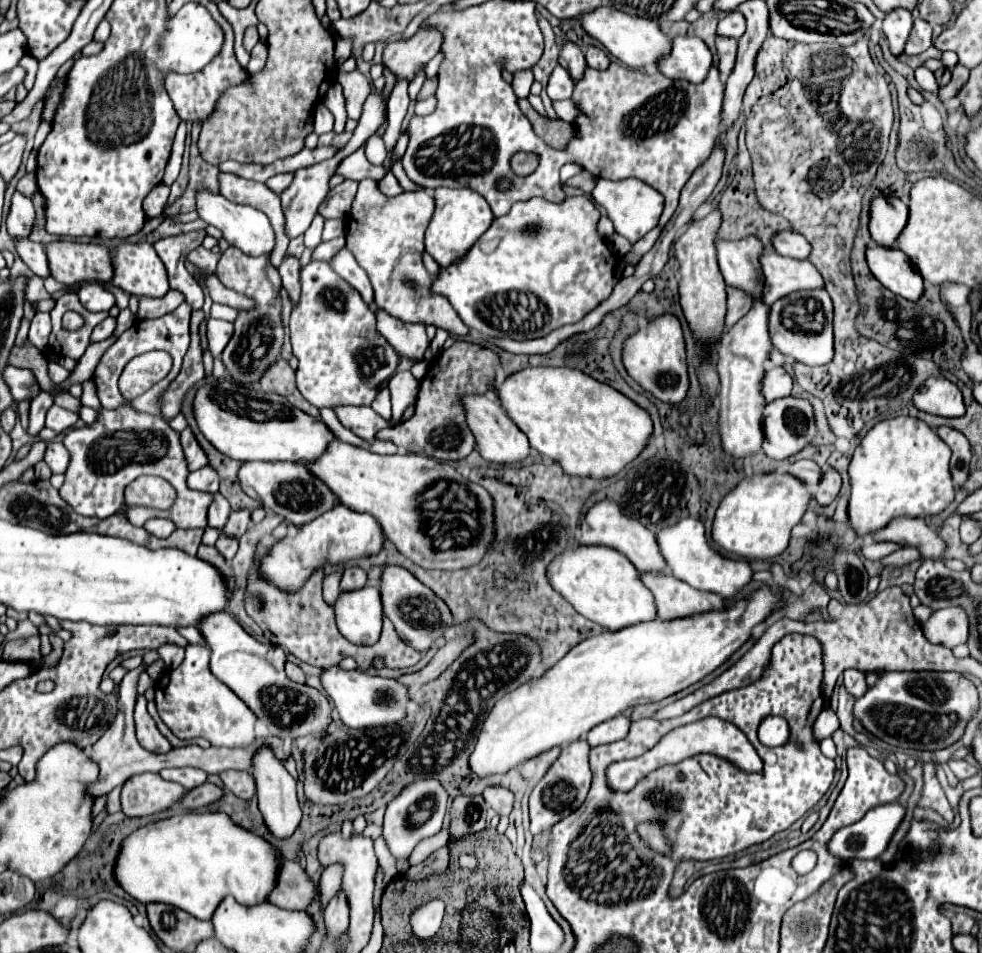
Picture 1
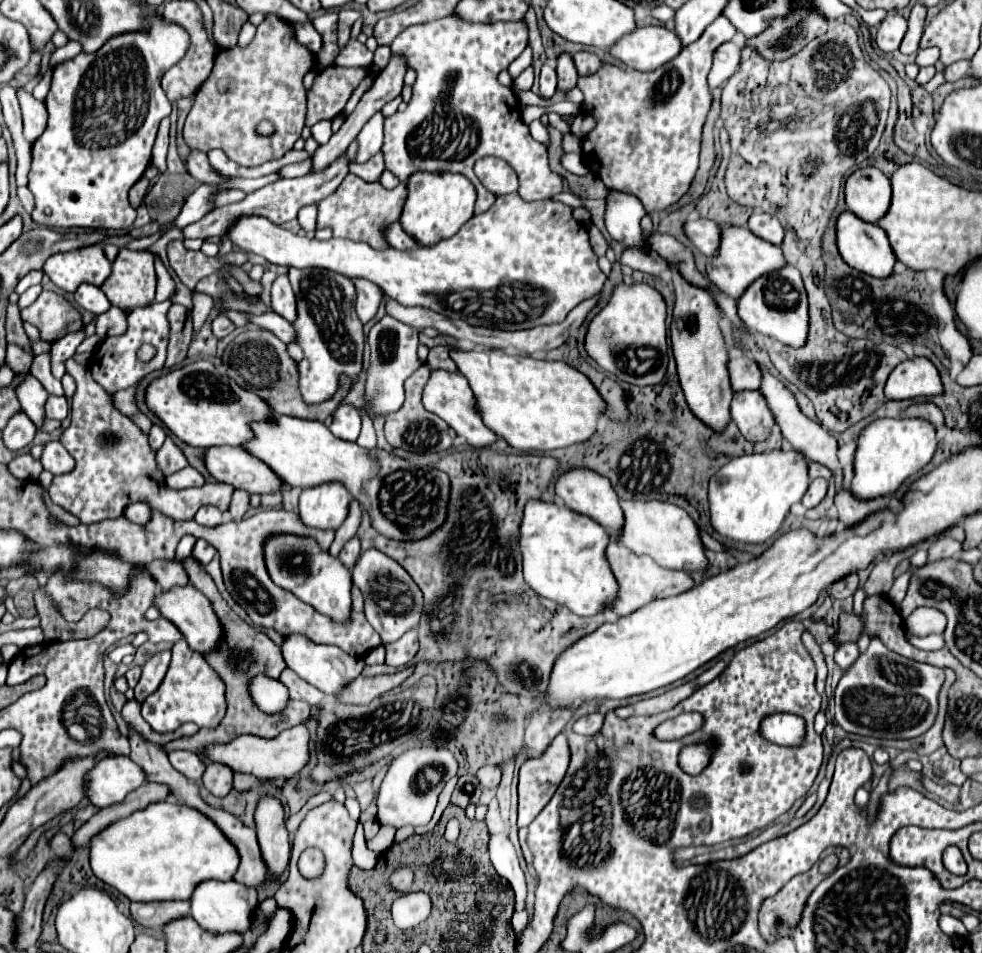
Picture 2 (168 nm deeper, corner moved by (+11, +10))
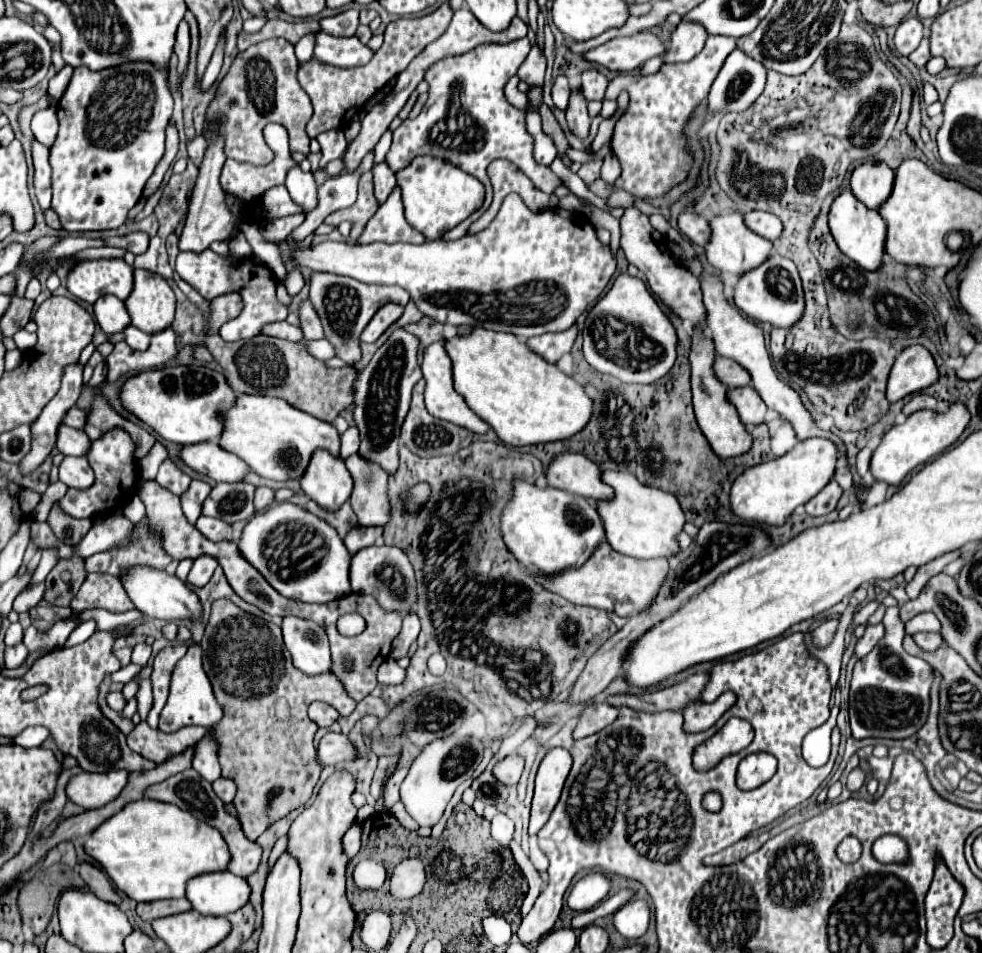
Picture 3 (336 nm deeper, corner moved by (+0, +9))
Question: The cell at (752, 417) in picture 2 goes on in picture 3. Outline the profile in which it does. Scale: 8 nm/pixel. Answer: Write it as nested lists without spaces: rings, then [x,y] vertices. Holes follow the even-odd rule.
[[[751,386],[733,388],[727,392],[727,400],[737,408],[739,418],[743,424],[761,424],[765,418],[767,406],[763,404],[761,396]]]

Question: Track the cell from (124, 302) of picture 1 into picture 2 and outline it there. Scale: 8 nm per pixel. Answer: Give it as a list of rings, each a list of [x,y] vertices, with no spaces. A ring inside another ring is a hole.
[[[111,306],[106,313],[98,315],[98,323],[96,323],[96,335],[100,339],[106,339],[110,335],[118,335],[126,331],[126,317],[122,315],[120,309]]]

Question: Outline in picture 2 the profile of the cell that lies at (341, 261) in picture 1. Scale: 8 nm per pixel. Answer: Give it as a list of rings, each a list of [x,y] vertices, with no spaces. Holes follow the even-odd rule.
[[[352,279],[352,283],[356,285],[356,313],[362,319],[362,323],[366,323],[376,315],[378,305],[382,303],[380,287],[368,283],[366,279]]]

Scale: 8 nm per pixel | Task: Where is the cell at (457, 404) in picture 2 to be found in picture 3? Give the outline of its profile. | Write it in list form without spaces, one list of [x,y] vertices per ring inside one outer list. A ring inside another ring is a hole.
[[[443,340],[441,342],[433,342],[423,350],[423,362],[421,362],[421,372],[425,378],[425,406],[427,412],[435,418],[453,422],[461,428],[467,428],[475,434],[485,434],[489,430],[489,424],[483,422],[469,406],[467,402],[453,390],[453,374],[451,374],[451,360],[447,358],[447,352],[443,348]]]

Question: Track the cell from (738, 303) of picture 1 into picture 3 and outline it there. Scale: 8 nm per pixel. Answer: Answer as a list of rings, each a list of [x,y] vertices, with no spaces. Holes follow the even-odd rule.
[[[739,212],[713,216],[709,220],[709,226],[711,226],[711,236],[709,236],[709,242],[705,244],[705,256],[707,256],[707,262],[713,268],[721,270],[721,272],[729,272],[729,274],[741,276],[743,272],[747,272],[747,270],[757,268],[759,264],[763,264],[769,258],[769,254],[771,254],[773,244],[769,240],[763,240],[755,232],[751,232],[745,226],[743,216]]]

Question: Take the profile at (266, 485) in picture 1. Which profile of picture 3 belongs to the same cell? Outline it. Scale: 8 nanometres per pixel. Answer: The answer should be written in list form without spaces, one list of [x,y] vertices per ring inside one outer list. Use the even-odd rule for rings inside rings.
[[[215,442],[187,444],[179,450],[179,458],[185,466],[215,482],[241,482],[249,472],[243,460],[225,452]]]

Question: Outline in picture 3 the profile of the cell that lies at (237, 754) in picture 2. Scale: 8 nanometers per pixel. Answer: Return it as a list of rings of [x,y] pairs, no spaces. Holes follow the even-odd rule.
[[[327,732],[327,734],[321,738],[319,750],[317,750],[317,760],[319,760],[319,764],[335,766],[337,762],[355,760],[355,758],[357,758],[357,746],[355,746],[345,734]]]

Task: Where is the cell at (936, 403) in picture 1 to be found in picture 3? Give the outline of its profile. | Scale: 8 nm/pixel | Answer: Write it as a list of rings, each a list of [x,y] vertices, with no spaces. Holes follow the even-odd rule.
[[[921,344],[907,346],[897,354],[895,364],[891,368],[887,380],[887,400],[897,402],[913,392],[935,384],[937,378],[939,372],[929,350]]]

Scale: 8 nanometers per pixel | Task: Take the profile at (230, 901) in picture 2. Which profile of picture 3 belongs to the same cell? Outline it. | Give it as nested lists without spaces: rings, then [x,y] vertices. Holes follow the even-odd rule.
[[[227,870],[207,872],[187,882],[187,900],[193,910],[205,916],[227,916],[239,910],[249,900],[251,888],[245,878],[239,878]]]

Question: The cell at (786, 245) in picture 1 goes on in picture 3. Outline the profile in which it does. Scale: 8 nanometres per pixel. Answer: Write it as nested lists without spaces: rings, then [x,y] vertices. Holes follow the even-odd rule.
[[[753,210],[753,212],[747,212],[745,216],[745,224],[751,232],[763,236],[765,240],[775,240],[779,238],[779,234],[783,232],[783,224],[777,216],[769,214],[769,212],[761,212],[761,210]]]

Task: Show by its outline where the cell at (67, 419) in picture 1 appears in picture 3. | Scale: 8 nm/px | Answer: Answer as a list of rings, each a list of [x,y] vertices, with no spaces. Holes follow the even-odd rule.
[[[73,406],[73,408],[65,414],[65,424],[71,426],[71,428],[75,428],[75,430],[83,430],[85,420],[87,420],[87,412],[81,410],[81,408],[77,408],[77,406]]]

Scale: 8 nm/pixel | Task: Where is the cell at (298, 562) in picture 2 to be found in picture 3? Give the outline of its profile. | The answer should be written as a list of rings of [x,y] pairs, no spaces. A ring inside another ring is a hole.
[[[291,502],[283,504],[273,504],[269,510],[263,514],[255,514],[245,526],[239,536],[239,554],[253,566],[257,568],[263,578],[283,596],[301,600],[301,602],[331,602],[337,600],[339,596],[347,596],[351,592],[349,586],[349,562],[351,554],[347,552],[343,540],[339,538],[337,530],[331,528],[325,520],[317,518],[315,514],[307,512],[301,506],[295,506]]]

